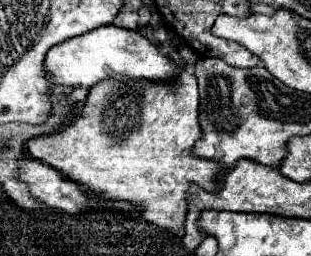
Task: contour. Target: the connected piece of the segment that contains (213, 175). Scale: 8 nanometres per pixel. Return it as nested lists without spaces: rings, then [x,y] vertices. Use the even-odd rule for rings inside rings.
[[[182,71],[178,89],[152,81],[102,81],[84,101],[82,115],[62,131],[26,141],[32,159],[42,161],[70,181],[110,197],[142,205],[142,219],[178,235],[184,229],[190,183],[218,191],[218,175],[228,167],[194,155],[194,143],[202,137],[198,125],[196,77]]]

